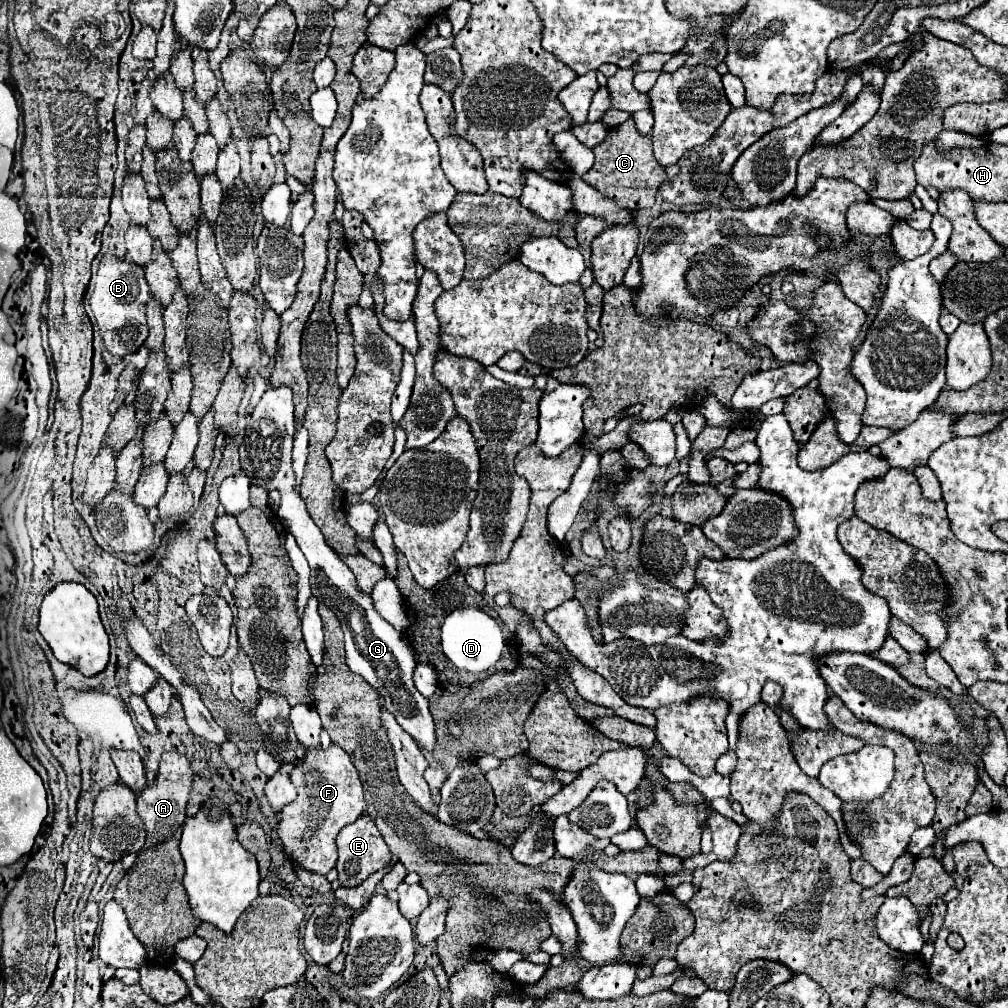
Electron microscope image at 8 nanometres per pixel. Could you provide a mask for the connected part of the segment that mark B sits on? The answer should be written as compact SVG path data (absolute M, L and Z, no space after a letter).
M104 255L98 267L94 293L90 297L90 307L104 337L104 345L112 355L126 357L138 351L148 335L146 327L146 303L150 301L150 289L144 279L144 267L134 267L134 263Z

